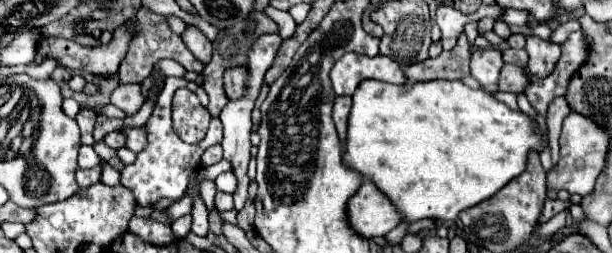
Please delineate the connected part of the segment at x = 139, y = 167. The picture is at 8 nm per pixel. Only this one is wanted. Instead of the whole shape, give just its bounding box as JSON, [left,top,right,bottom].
[121,87,223,207]

